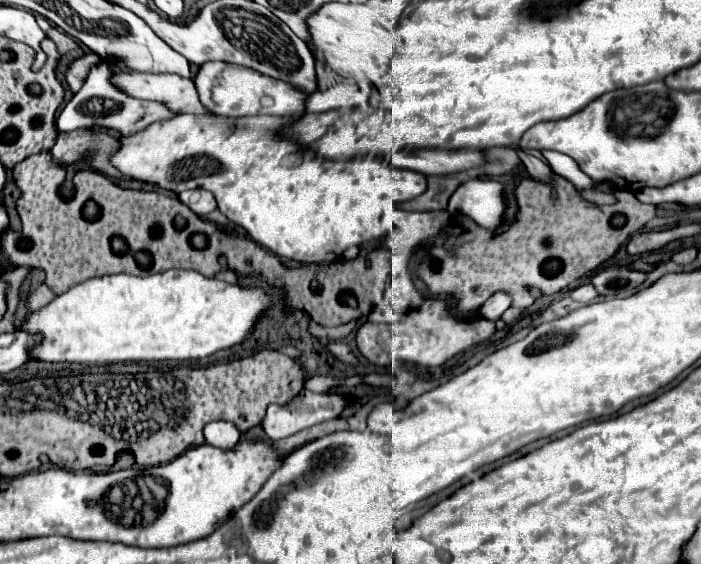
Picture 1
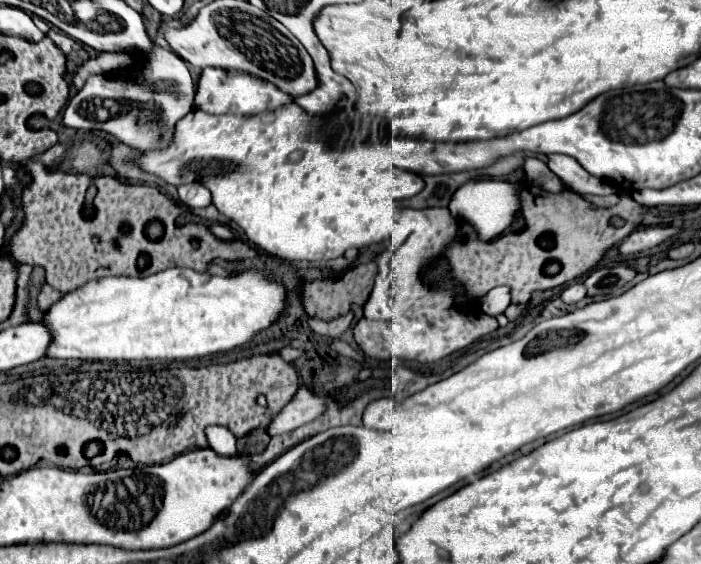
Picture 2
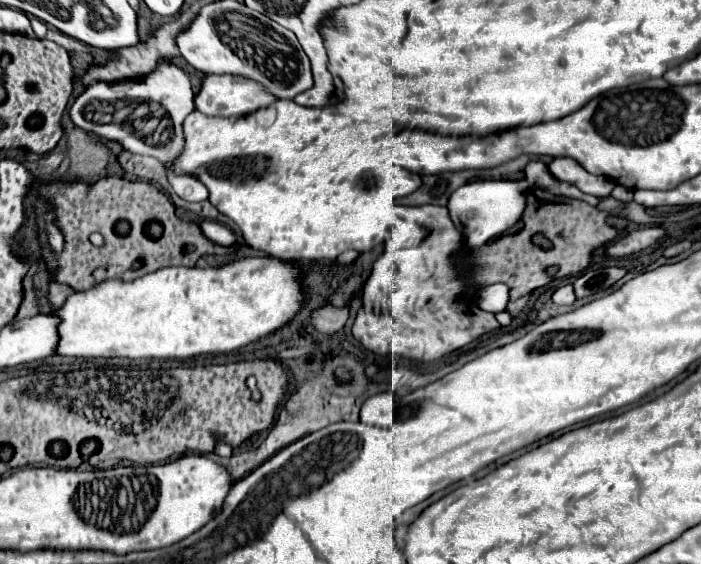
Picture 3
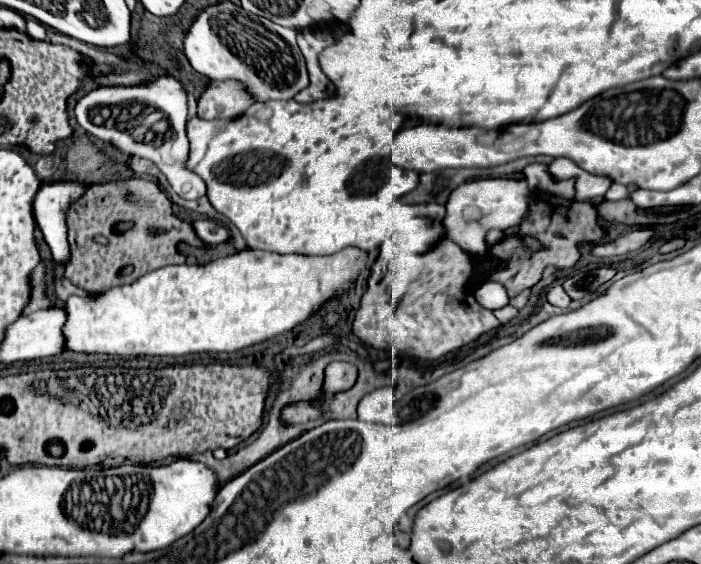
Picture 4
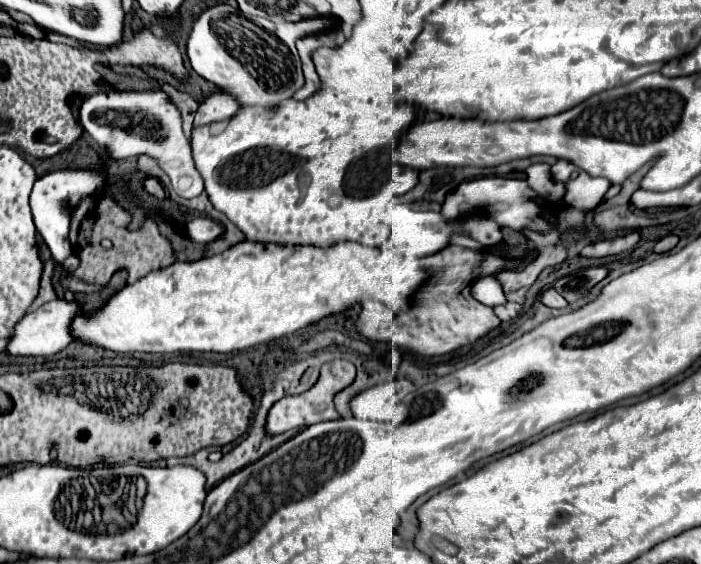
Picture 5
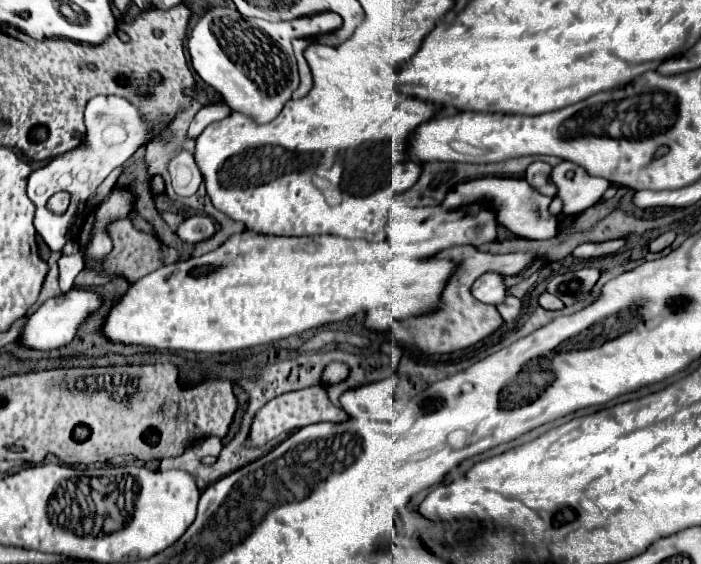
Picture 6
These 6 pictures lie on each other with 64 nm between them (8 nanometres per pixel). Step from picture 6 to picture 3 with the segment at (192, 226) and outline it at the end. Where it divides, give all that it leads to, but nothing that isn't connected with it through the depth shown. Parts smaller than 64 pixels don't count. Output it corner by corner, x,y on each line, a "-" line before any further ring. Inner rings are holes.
204,220
204,222
200,224
200,228
202,228
202,232
204,232
212,242
216,242
216,244
220,244
220,246
232,246
232,244
236,244
234,232
232,232
230,228
226,228
224,224
220,224
220,222

